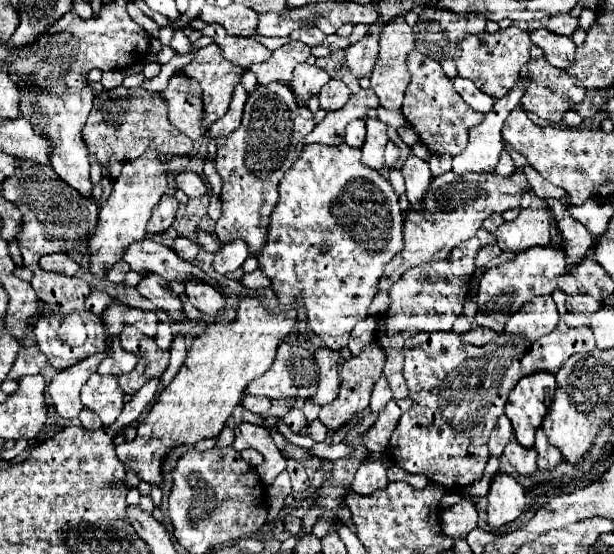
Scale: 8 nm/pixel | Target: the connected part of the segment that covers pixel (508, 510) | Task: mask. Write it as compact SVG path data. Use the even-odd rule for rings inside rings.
M497 473L487 495L487 523L501 527L525 511L525 489L509 475Z

